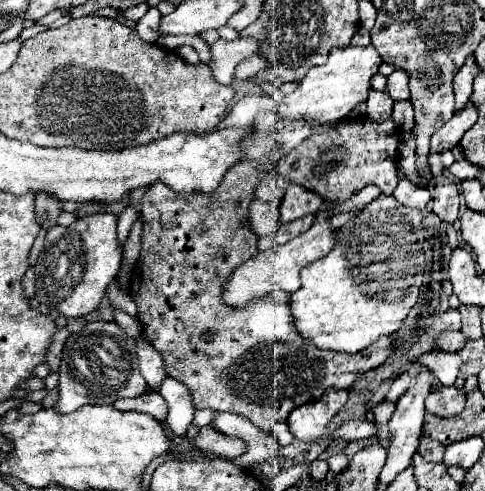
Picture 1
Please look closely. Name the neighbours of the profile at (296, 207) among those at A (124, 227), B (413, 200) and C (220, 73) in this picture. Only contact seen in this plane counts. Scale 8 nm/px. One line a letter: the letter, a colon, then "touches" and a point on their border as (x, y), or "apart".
A: apart
B: apart
C: apart

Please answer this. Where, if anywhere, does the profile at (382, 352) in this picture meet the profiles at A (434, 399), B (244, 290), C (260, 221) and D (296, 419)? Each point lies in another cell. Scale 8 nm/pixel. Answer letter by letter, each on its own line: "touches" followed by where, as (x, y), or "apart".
A: apart
B: touches (253, 298)
C: touches (249, 220)
D: touches (315, 399)

